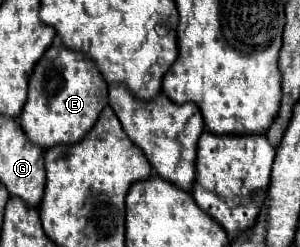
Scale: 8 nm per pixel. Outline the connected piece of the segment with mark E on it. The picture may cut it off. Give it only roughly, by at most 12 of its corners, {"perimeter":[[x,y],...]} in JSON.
{"perimeter":[[55,39],[19,123],[47,151],[79,143],[105,105],[93,61]]}

